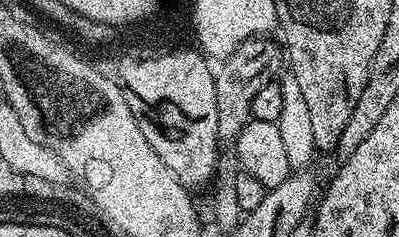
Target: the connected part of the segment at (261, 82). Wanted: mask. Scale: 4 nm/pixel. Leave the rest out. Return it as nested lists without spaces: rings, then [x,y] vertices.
[[[265,36],[250,37],[231,57],[217,66],[214,82],[216,83],[216,123],[219,134],[226,137],[228,142],[237,142],[240,131],[252,119],[250,116],[251,100],[256,97],[256,91],[260,87],[271,84],[279,76],[282,61],[284,65],[284,53],[277,40],[267,39]]]

